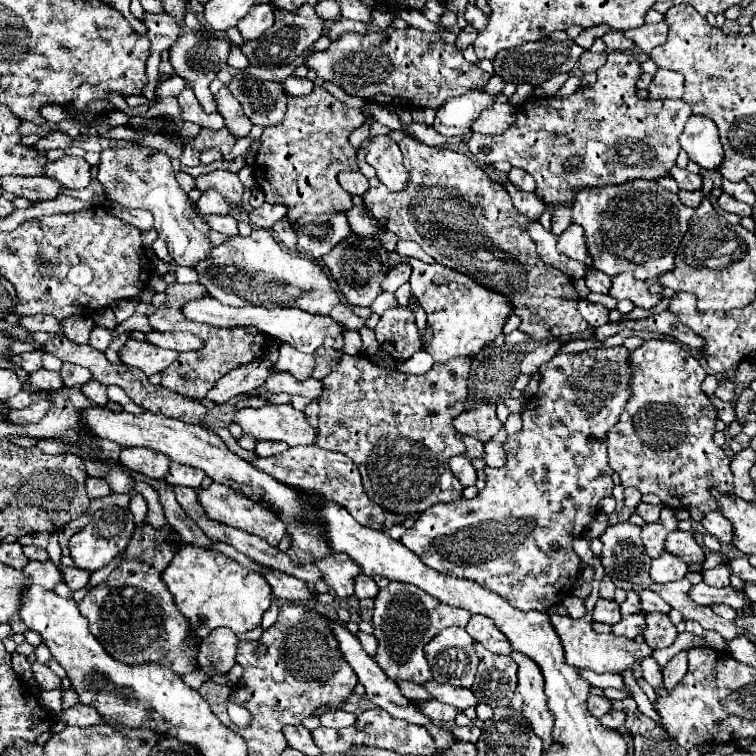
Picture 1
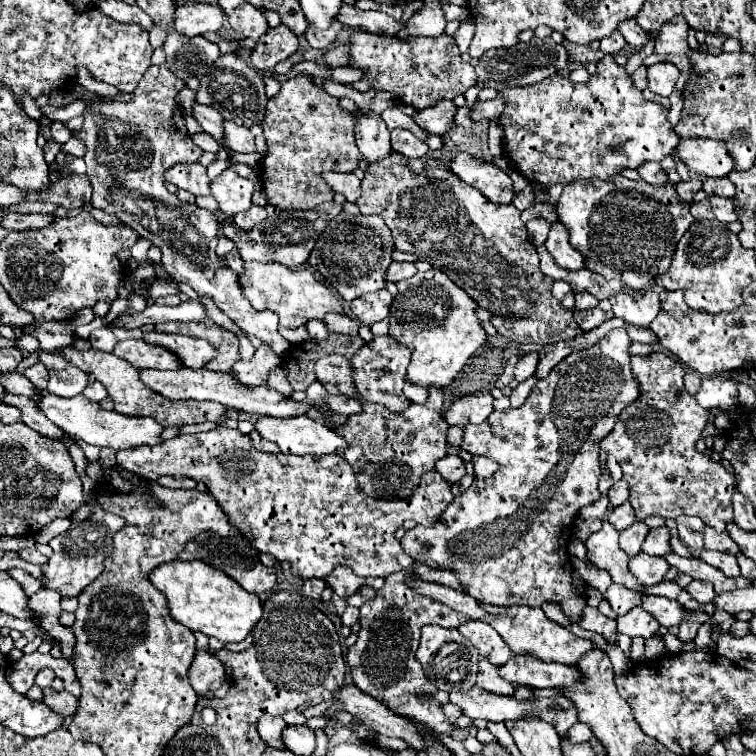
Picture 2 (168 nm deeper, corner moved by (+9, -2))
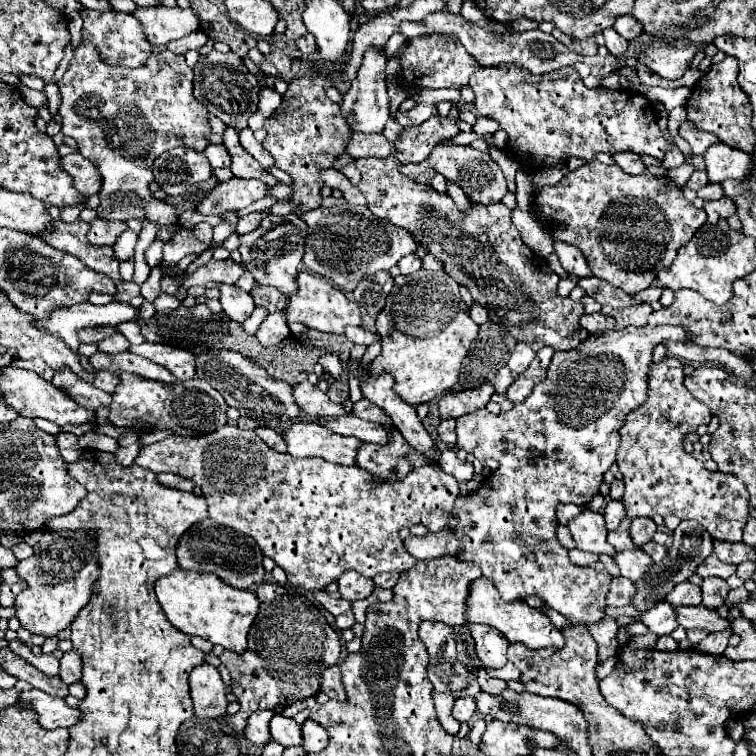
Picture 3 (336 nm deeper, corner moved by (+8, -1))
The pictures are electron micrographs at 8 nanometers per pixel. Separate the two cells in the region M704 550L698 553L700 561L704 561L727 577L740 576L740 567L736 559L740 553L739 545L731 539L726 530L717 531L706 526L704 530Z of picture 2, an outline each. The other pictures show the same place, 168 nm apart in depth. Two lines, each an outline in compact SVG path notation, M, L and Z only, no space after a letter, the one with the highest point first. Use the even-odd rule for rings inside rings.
M706 526L704 530L704 550L722 551L737 556L740 553L739 545L731 539L726 530L717 531Z
M702 550L698 556L700 561L716 567L727 577L740 576L740 567L735 555L722 553L722 551Z

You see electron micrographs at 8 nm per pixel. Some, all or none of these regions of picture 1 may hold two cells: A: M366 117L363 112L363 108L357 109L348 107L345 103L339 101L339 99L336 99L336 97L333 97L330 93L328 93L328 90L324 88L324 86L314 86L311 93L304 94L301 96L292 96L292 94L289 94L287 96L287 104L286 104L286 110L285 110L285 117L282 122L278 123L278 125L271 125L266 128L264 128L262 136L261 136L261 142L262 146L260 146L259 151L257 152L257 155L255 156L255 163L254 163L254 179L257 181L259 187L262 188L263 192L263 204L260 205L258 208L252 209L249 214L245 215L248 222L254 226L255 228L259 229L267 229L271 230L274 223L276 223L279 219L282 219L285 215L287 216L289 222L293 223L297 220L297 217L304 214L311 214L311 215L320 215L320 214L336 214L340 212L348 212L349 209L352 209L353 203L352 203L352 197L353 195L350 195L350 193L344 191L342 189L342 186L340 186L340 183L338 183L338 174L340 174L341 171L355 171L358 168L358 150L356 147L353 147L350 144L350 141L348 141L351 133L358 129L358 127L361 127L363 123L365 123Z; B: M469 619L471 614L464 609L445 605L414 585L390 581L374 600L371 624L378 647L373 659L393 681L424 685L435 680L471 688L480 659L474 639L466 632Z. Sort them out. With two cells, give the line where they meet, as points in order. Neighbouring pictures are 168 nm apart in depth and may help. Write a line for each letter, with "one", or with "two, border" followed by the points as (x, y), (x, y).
A: two, border (263, 201), (284, 204), (288, 208), (287, 215)
B: two, border (464, 628), (457, 625), (446, 626), (423, 648), (422, 650), (433, 679)

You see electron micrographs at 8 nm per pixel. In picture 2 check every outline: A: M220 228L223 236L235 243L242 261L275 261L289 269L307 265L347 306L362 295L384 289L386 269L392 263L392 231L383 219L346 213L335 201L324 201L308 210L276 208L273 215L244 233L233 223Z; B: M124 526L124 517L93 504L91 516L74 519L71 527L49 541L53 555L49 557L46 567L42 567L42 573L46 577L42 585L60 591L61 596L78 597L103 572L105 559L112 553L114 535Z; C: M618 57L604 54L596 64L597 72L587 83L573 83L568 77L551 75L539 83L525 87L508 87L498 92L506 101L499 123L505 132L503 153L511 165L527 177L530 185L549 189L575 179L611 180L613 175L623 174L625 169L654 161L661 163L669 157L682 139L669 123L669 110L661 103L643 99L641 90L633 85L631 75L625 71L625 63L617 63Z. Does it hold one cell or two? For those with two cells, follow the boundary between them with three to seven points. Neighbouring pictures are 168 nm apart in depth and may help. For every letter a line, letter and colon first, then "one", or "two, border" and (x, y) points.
A: two, border (341, 212), (323, 228), (322, 233), (308, 254), (306, 264)
B: one
C: one

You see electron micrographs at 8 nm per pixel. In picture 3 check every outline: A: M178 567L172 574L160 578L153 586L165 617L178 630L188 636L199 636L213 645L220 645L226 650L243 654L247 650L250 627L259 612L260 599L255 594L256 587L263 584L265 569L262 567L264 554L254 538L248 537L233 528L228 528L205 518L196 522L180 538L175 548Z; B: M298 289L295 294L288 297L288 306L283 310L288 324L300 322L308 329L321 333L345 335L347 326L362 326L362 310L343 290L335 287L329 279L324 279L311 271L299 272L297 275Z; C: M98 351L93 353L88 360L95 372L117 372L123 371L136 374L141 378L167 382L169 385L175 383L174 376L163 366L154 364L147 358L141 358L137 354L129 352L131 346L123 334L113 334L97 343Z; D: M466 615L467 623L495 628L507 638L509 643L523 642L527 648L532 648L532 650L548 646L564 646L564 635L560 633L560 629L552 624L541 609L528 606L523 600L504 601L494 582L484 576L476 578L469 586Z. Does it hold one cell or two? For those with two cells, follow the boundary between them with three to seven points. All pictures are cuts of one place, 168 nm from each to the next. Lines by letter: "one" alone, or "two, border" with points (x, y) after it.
A: two, border (179, 567), (213, 573), (234, 587), (254, 591)
B: one
C: two, border (98, 351), (105, 353), (128, 351)
D: one

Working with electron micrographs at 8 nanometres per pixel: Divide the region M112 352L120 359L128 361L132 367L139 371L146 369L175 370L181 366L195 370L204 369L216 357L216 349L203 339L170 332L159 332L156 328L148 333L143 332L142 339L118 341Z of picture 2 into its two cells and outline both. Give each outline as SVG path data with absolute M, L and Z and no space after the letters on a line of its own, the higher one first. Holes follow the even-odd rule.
M156 328L148 333L143 332L142 341L166 347L169 351L175 352L181 366L190 369L204 369L216 357L216 349L203 339L170 332L159 332Z
M141 338L118 341L112 352L139 371L175 370L181 367L175 352L169 351L166 347L145 343Z

